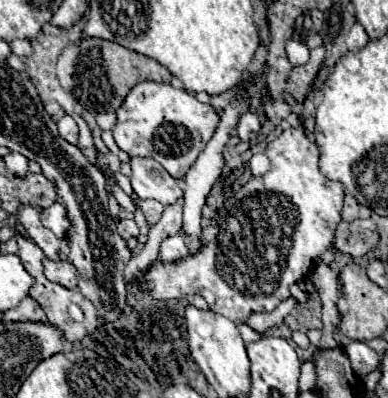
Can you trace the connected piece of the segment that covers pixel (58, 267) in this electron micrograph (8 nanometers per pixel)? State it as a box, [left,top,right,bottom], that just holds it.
[44,259,76,289]

